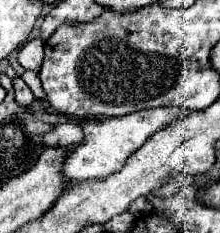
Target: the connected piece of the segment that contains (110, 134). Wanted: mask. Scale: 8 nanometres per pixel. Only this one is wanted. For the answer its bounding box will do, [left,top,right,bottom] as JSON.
[63,107,187,183]

